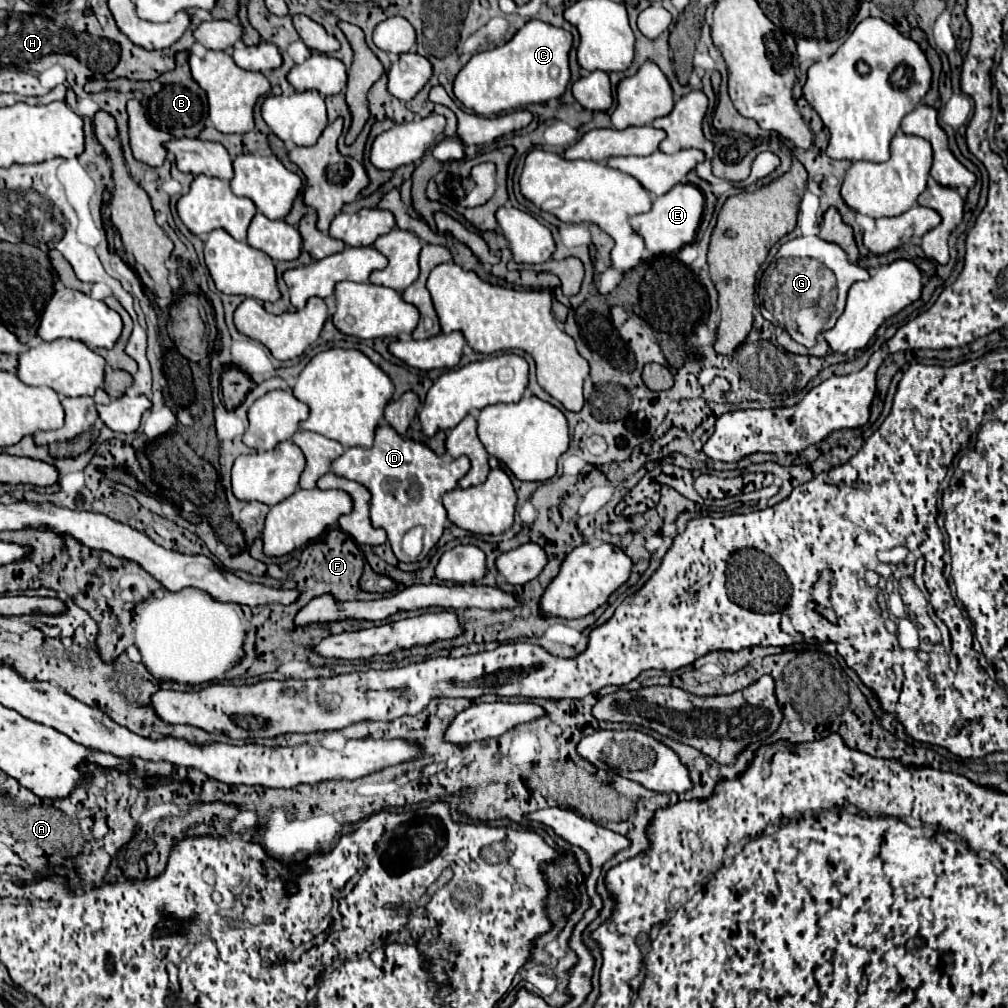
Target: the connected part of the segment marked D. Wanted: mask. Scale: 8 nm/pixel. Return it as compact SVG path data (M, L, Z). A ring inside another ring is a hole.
M379 425L375 431L375 445L371 449L365 447L349 447L341 457L331 463L331 471L339 477L353 479L365 485L371 491L371 523L373 527L381 527L387 531L387 541L393 547L393 553L399 561L409 561L409 557L401 551L401 537L411 527L421 525L425 529L423 543L425 555L439 541L443 529L447 527L447 513L441 505L441 495L455 489L457 481L469 471L469 459L447 459L435 455L427 445L397 435L397 431L389 425ZM385 479L395 479L397 487L393 491L383 489ZM413 481L419 483L419 497L409 495L409 487Z

